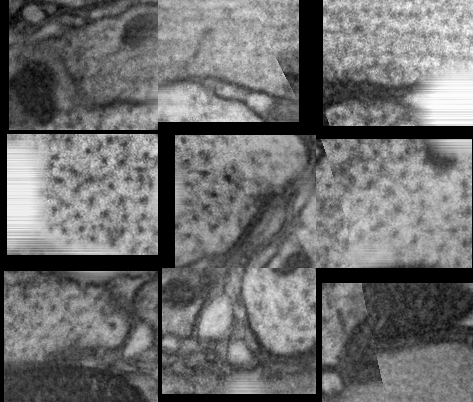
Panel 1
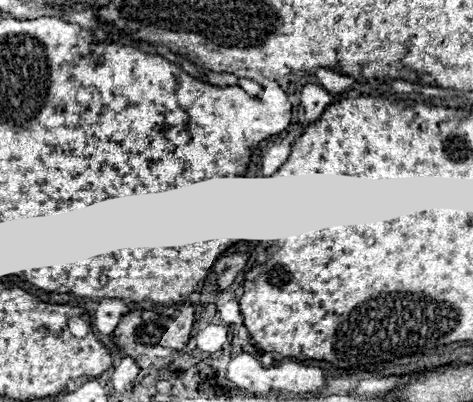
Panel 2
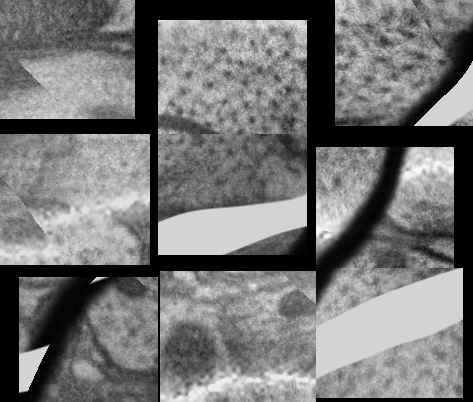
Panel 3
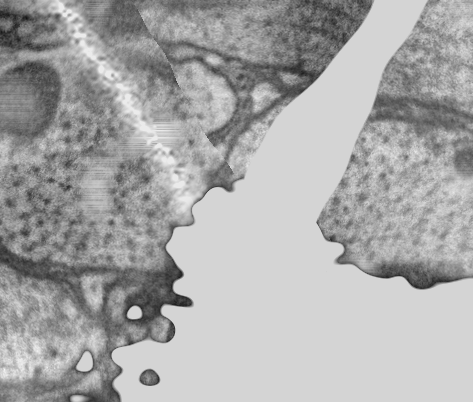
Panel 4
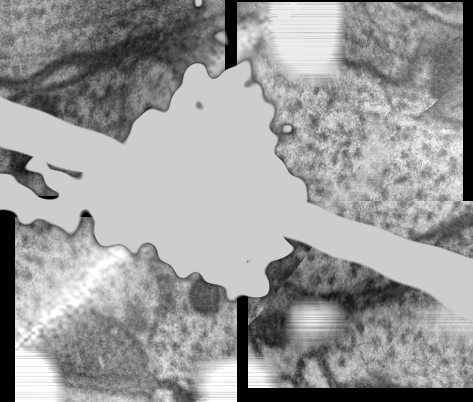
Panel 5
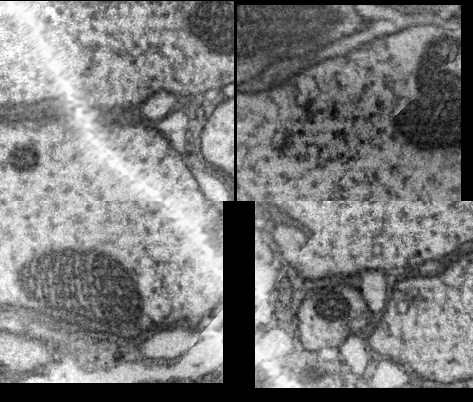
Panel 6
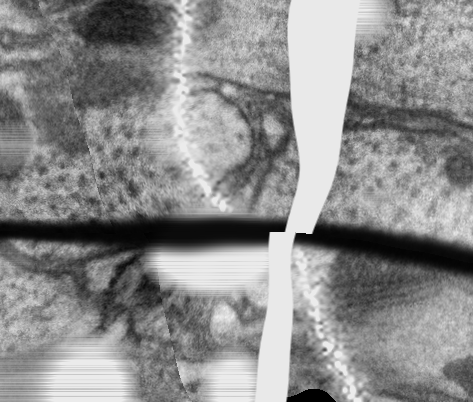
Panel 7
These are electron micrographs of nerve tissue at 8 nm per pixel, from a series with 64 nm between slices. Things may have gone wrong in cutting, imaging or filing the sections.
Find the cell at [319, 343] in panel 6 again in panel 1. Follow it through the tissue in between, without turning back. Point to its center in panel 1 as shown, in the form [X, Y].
[174, 297]

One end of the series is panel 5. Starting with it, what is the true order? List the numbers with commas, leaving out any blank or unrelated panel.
5, 1, 3, 7, 4, 2, 6

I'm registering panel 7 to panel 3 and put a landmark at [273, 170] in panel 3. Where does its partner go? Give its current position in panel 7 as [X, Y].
[60, 308]

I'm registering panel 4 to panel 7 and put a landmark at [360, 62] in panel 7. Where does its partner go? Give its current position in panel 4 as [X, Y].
[312, 34]

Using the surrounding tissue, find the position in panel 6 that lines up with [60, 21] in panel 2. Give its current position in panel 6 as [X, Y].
[410, 28]

